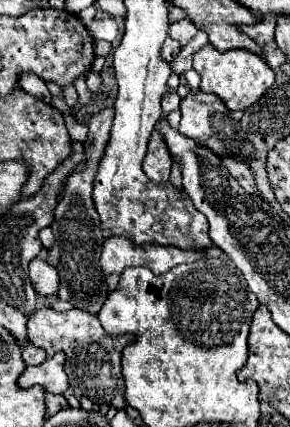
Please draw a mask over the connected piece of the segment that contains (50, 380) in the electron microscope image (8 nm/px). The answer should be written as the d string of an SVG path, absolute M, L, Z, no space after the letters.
M55 353L51 359L37 367L25 367L23 375L17 379L21 389L29 389L33 385L41 385L47 393L65 393L69 389L67 373L63 371L65 355Z

